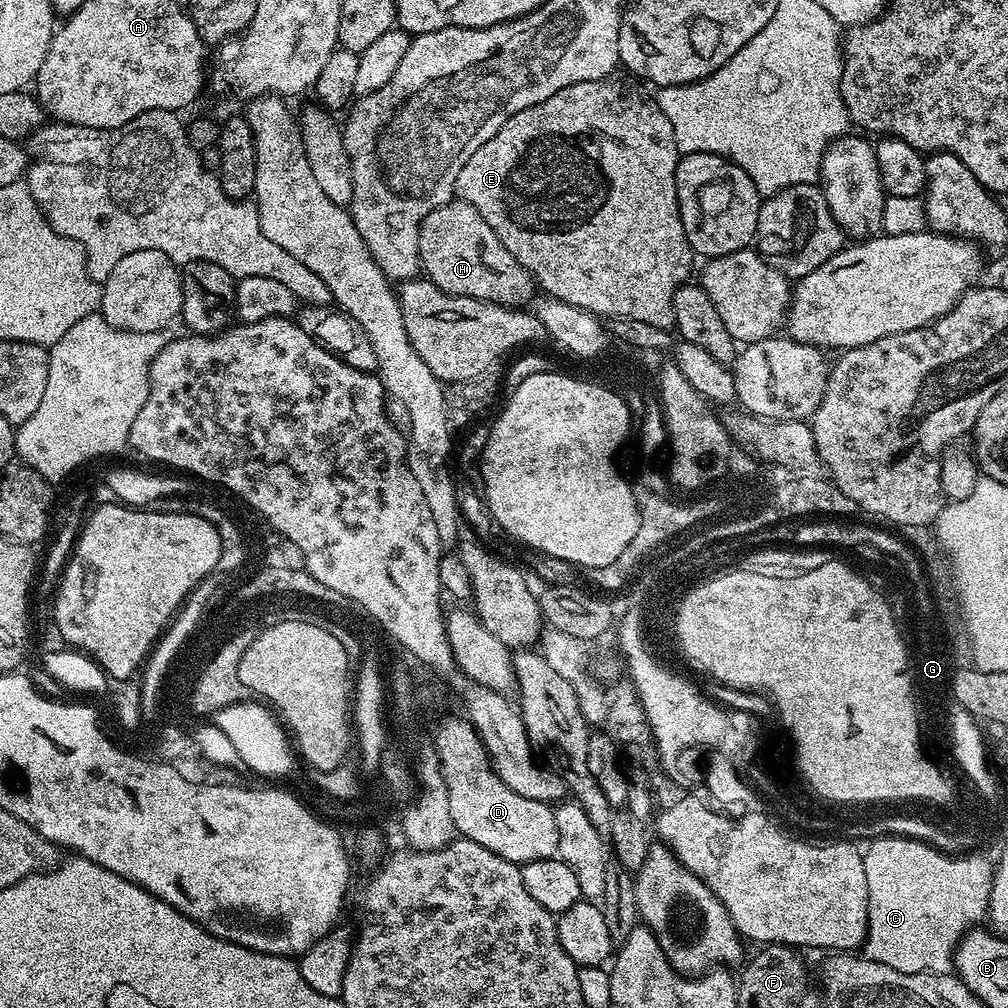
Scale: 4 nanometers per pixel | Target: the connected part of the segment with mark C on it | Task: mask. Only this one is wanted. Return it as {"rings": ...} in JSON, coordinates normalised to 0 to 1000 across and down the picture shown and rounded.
{"rings":[[[921,840],[919,843],[889,843],[889,855],[877,855],[877,871],[859,871],[859,879],[861,880],[861,929],[855,938],[856,947],[875,958],[883,958],[883,962],[891,962],[895,966],[943,965],[946,960],[948,938],[951,937],[953,929],[958,923],[971,918],[977,912],[980,903],[986,857],[984,853],[982,855],[978,850],[970,848],[938,848],[926,840]]]}

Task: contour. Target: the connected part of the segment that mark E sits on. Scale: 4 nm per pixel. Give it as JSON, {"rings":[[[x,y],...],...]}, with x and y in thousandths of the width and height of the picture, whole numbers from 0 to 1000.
{"rings":[[[608,73],[596,79],[585,81],[569,81],[554,93],[546,93],[538,101],[530,105],[522,105],[522,109],[514,109],[514,113],[506,116],[486,137],[486,141],[478,141],[470,153],[466,153],[466,161],[454,169],[454,177],[450,181],[451,197],[462,200],[482,216],[486,228],[494,232],[498,244],[512,254],[512,259],[522,267],[537,287],[541,286],[545,295],[580,306],[582,310],[596,315],[614,315],[616,317],[632,317],[645,319],[645,323],[666,326],[671,320],[669,308],[669,292],[681,281],[687,270],[688,251],[677,224],[677,212],[673,204],[673,188],[671,188],[671,166],[677,154],[673,141],[669,137],[669,125],[665,125],[665,117],[651,104],[650,98],[635,92],[634,82],[626,83],[623,79],[614,79]]]}

